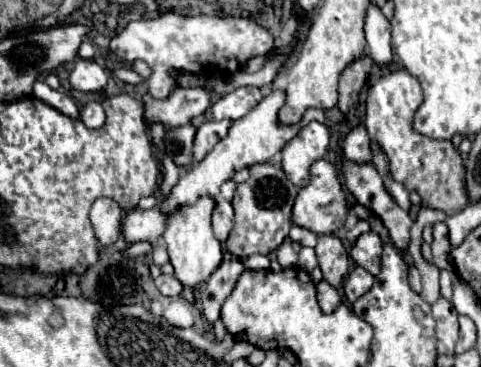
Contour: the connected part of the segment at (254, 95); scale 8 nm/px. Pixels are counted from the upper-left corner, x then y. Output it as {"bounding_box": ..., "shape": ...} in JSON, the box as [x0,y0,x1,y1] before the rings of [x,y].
{"bounding_box":[210,87,262,121],"shape":[[[240,87],[224,97],[220,97],[212,107],[210,107],[210,113],[212,113],[212,119],[220,121],[220,119],[240,119],[244,117],[250,107],[252,107],[252,101],[260,101],[262,99],[262,91],[256,89],[256,87]]]}

